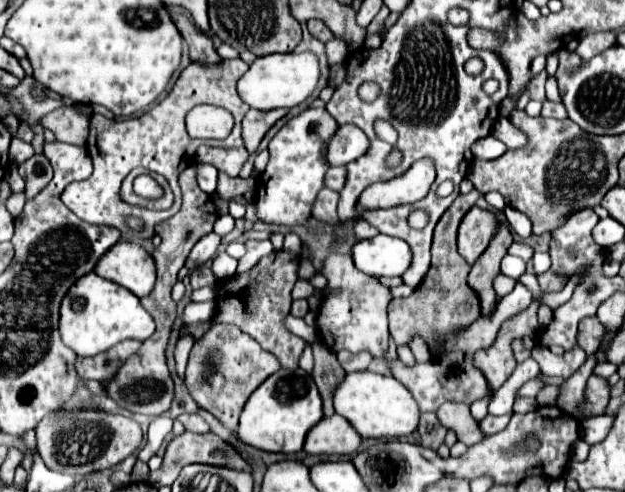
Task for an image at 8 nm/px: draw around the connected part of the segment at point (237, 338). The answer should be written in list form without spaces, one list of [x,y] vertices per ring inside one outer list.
[[[213,323],[191,349],[185,371],[185,385],[199,407],[213,413],[229,431],[233,431],[237,429],[239,415],[249,395],[279,367],[281,363],[277,361],[277,357],[263,351],[261,345],[245,335],[237,325]]]

